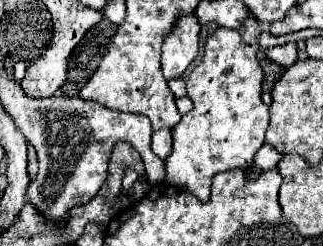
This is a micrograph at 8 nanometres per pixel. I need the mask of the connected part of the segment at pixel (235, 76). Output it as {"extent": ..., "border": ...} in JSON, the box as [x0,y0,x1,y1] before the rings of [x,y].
{"extent":[166,16,270,202],"border":[[[252,16],[238,30],[216,28],[214,34],[210,34],[206,40],[202,62],[188,76],[186,90],[194,108],[188,114],[184,114],[182,120],[172,130],[174,150],[166,158],[166,182],[178,190],[194,194],[200,202],[210,200],[210,186],[216,174],[250,166],[254,160],[254,154],[264,144],[264,134],[268,130],[270,116],[268,116],[268,106],[260,98],[264,72],[256,58],[258,34],[260,34],[260,22]]]}

